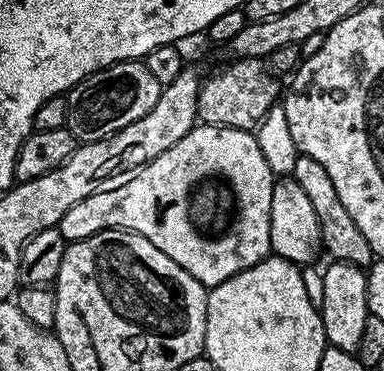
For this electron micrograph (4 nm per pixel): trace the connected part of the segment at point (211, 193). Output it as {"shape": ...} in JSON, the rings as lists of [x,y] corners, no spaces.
{"shape":[[[196,124],[188,134],[181,136],[181,140],[177,140],[177,144],[173,144],[173,148],[161,152],[161,156],[154,158],[147,166],[142,166],[133,176],[133,180],[129,180],[129,184],[121,184],[121,188],[113,188],[113,192],[97,192],[93,196],[85,196],[85,200],[81,200],[81,204],[73,204],[73,208],[69,208],[69,212],[65,212],[57,229],[66,236],[68,242],[88,238],[102,230],[132,230],[135,234],[145,236],[145,240],[157,244],[157,248],[161,248],[161,252],[165,252],[165,256],[177,260],[177,264],[181,264],[181,268],[185,268],[185,272],[189,272],[189,276],[193,276],[201,285],[210,288],[229,280],[229,276],[237,276],[237,272],[241,272],[245,268],[253,268],[253,264],[257,264],[271,254],[269,200],[273,200],[275,184],[273,171],[269,168],[269,164],[265,164],[265,156],[261,156],[259,139],[252,131]]]}

